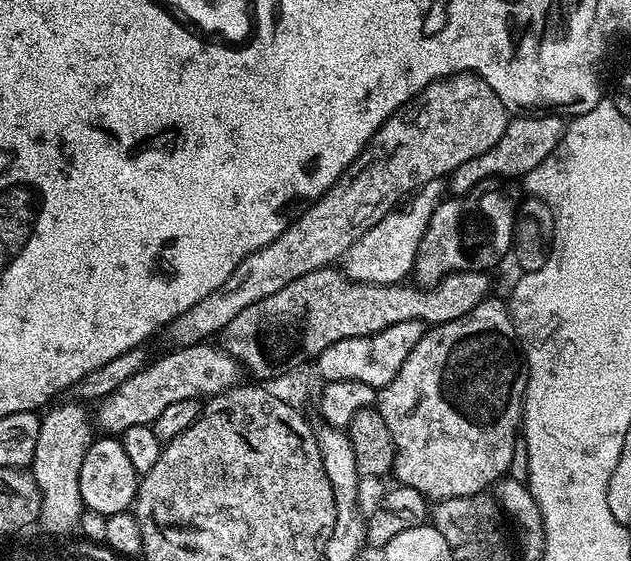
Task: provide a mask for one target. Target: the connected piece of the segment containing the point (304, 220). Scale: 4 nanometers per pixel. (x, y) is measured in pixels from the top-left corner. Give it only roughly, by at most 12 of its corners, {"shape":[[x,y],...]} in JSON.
{"shape":[[477,73],[435,80],[228,289],[180,312],[183,345],[334,264],[383,199],[493,149],[508,107]]}

